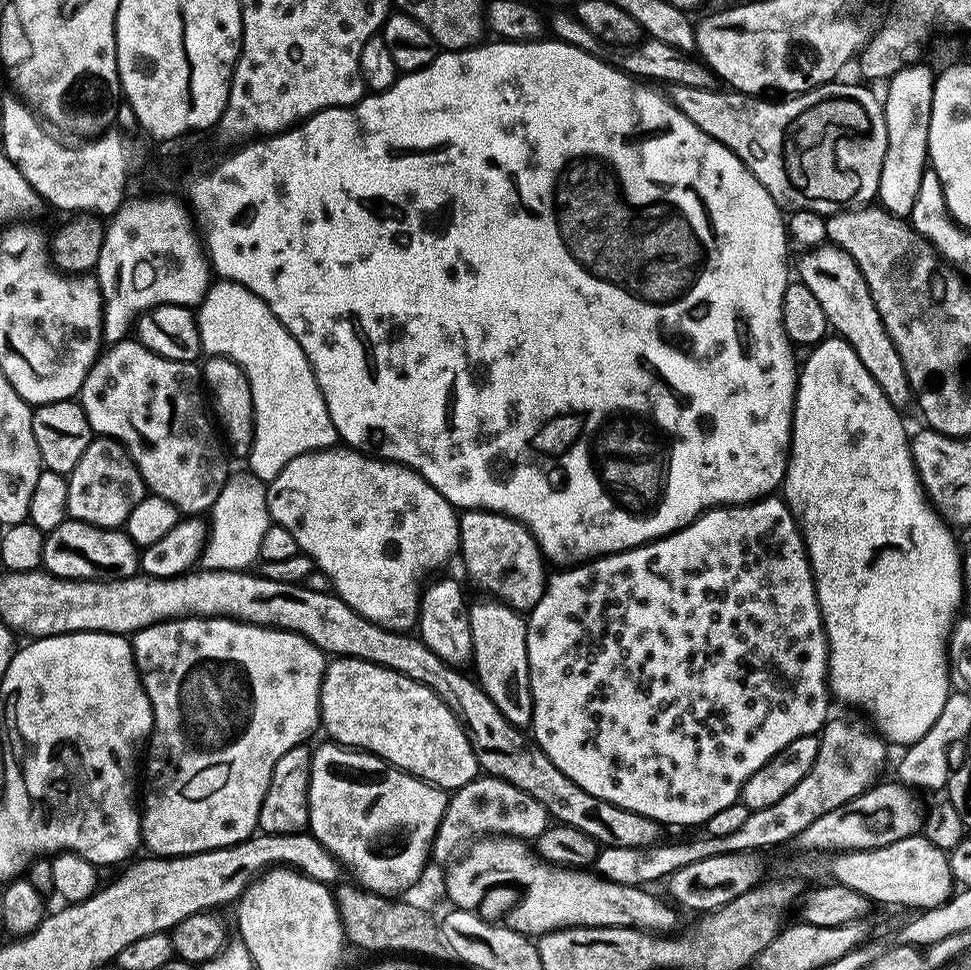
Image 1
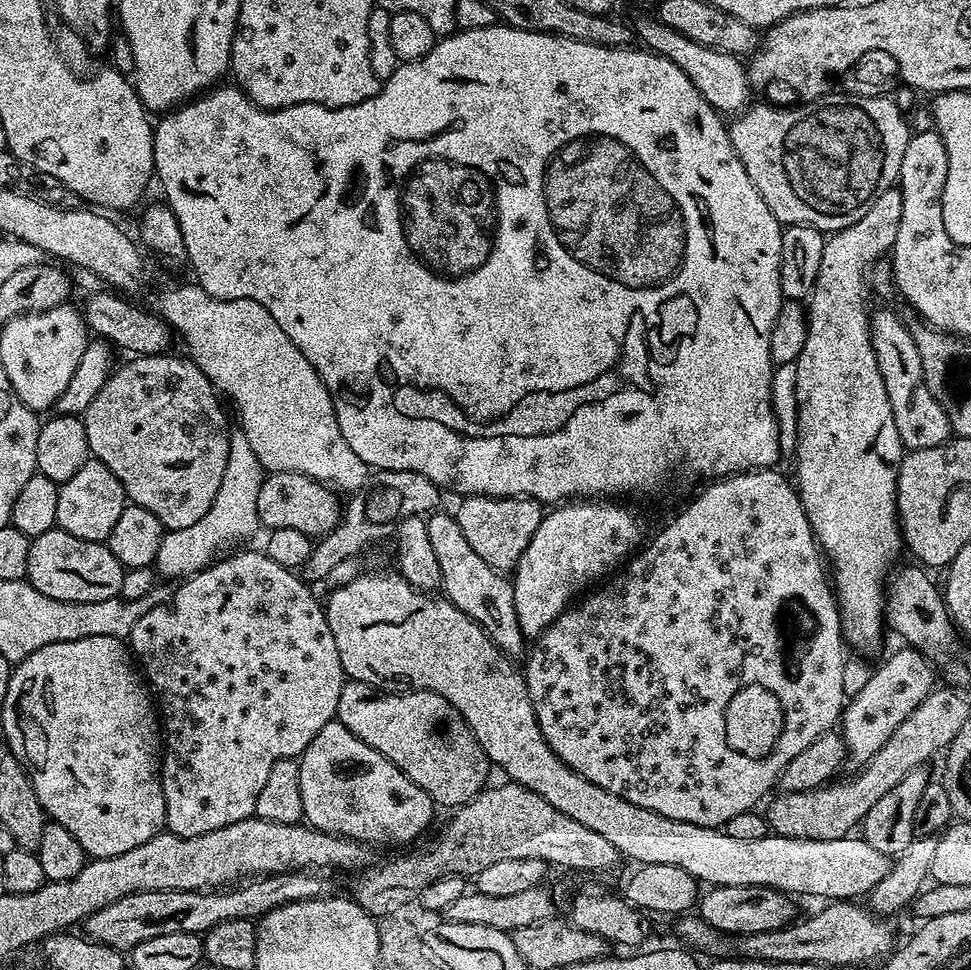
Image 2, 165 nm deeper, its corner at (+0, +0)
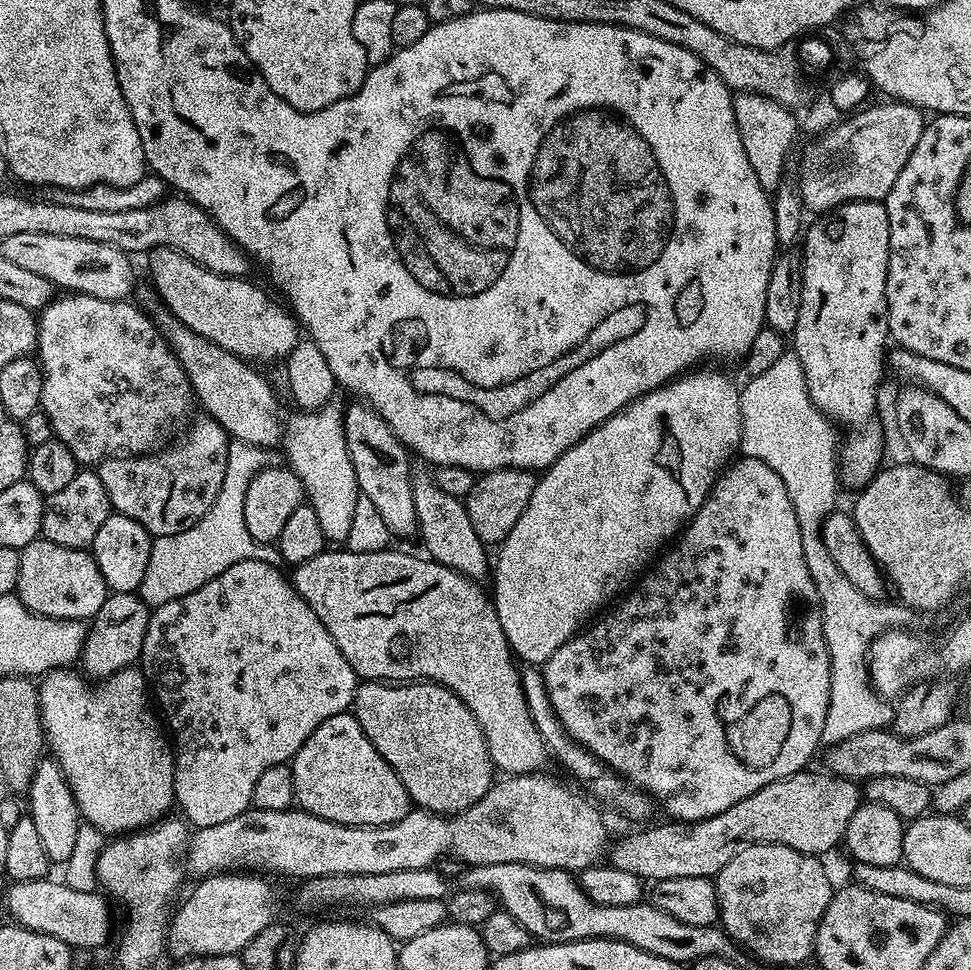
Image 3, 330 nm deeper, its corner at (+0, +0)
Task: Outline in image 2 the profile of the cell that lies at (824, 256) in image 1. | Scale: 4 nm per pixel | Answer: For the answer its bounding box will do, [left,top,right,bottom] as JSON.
[871,308,953,449]

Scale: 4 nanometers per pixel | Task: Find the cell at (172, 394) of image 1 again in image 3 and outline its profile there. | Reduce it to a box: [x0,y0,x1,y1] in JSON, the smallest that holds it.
[98,414,230,538]

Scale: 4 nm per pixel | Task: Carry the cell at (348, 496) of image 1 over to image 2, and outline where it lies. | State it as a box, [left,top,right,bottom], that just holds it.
[258,472,342,538]

